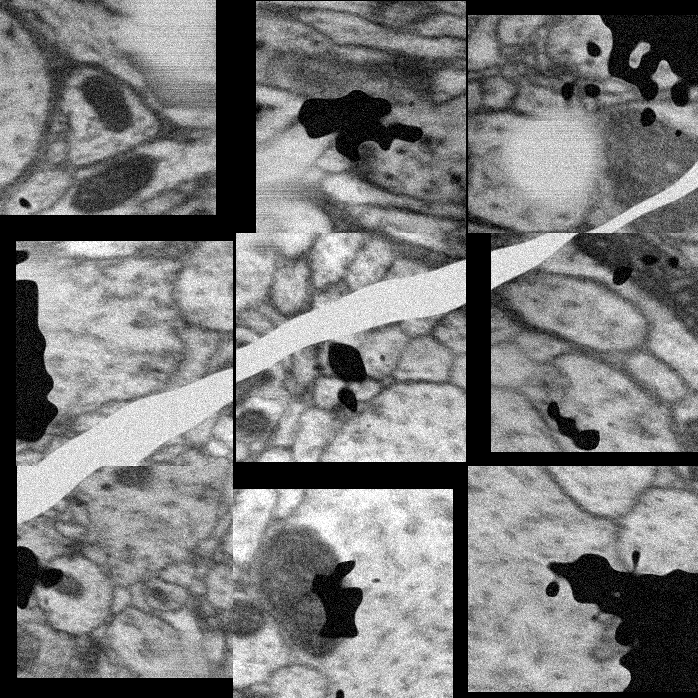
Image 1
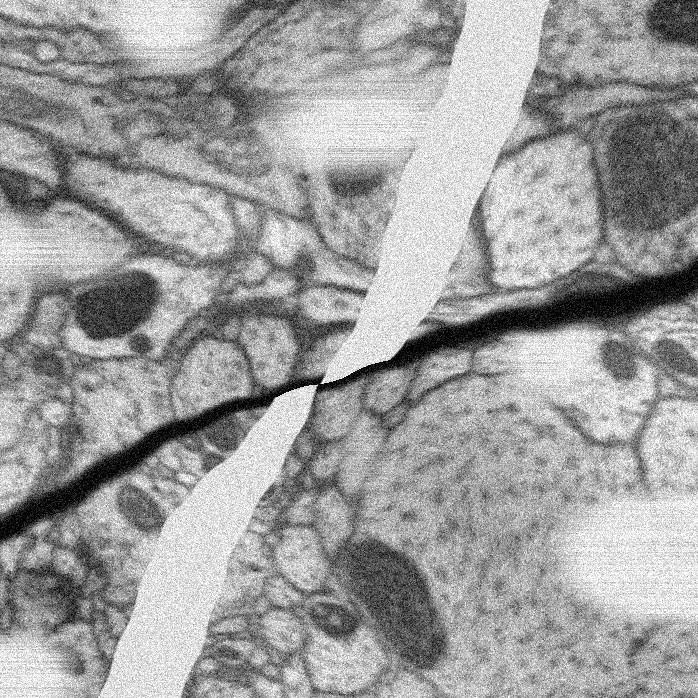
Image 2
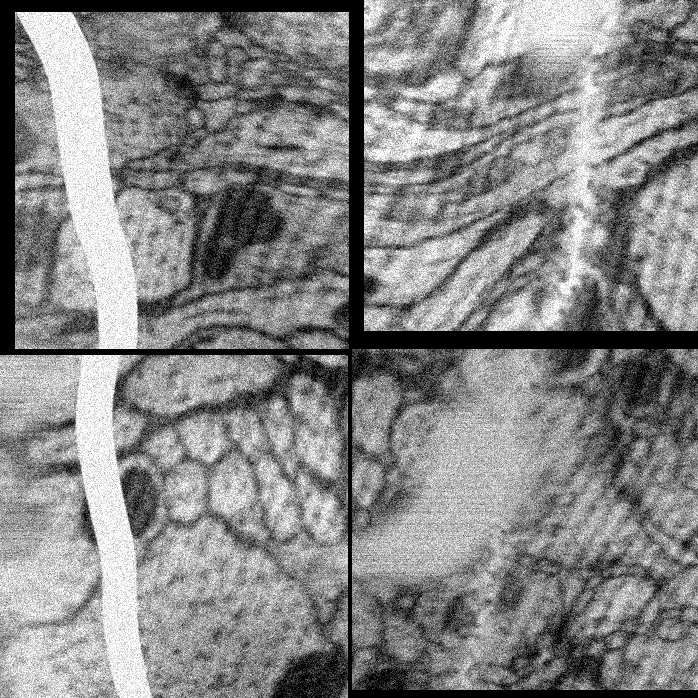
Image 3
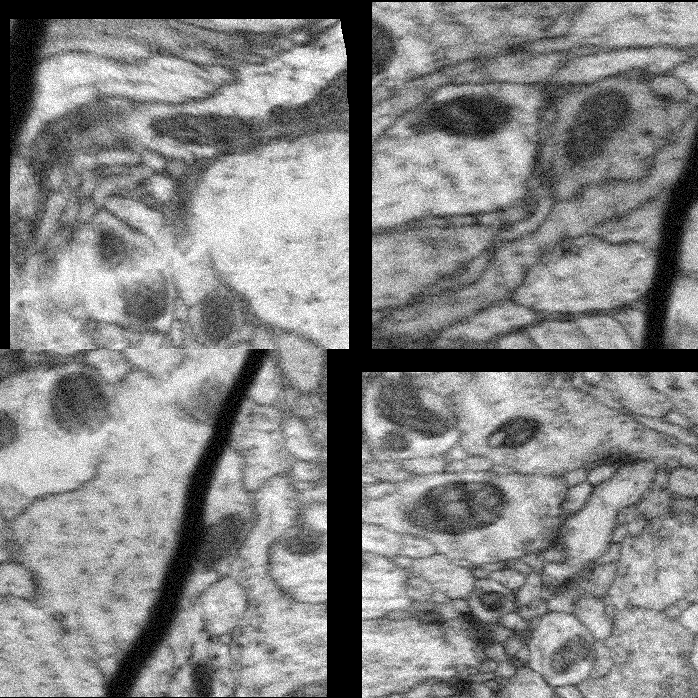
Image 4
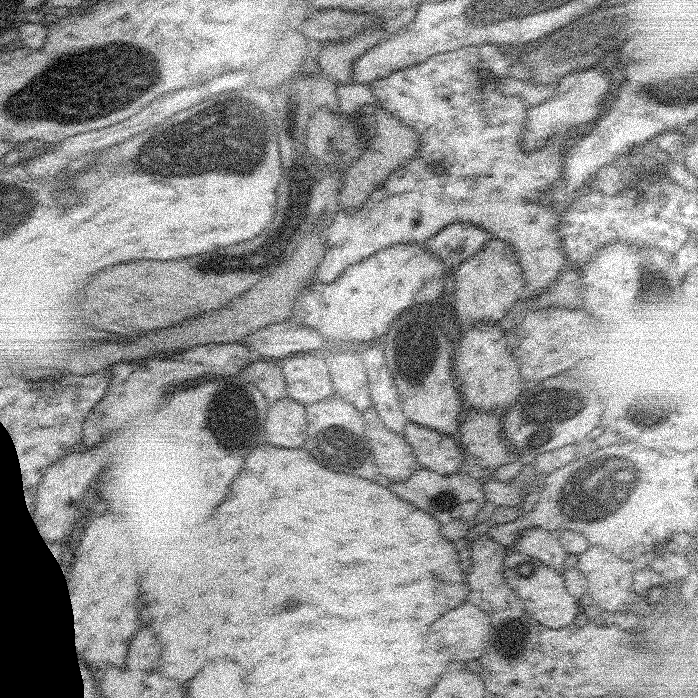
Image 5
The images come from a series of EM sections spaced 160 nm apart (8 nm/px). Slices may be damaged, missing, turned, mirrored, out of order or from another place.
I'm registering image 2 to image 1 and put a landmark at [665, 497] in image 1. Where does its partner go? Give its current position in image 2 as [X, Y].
[666, 394]

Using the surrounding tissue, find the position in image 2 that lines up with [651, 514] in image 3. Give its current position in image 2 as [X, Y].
[31, 482]

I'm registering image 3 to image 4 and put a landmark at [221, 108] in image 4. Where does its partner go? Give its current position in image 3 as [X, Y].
[646, 147]

